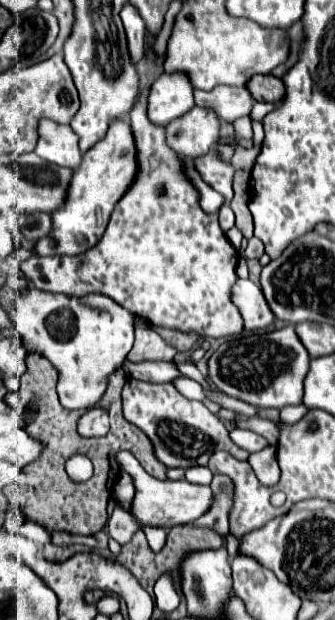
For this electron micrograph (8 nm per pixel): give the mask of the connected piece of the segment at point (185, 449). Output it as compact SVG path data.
M129 379L123 387L123 415L129 423L137 425L143 433L149 435L157 459L167 467L187 469L193 465L207 465L209 457L219 449L229 451L241 461L249 459L249 451L237 447L231 441L223 421L217 419L203 403L183 397L173 383L155 385L139 379Z

